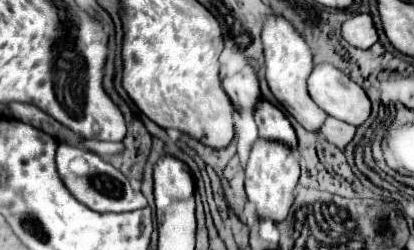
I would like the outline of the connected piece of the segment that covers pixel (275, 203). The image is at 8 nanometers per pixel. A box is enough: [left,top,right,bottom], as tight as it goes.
[245,138,299,222]

